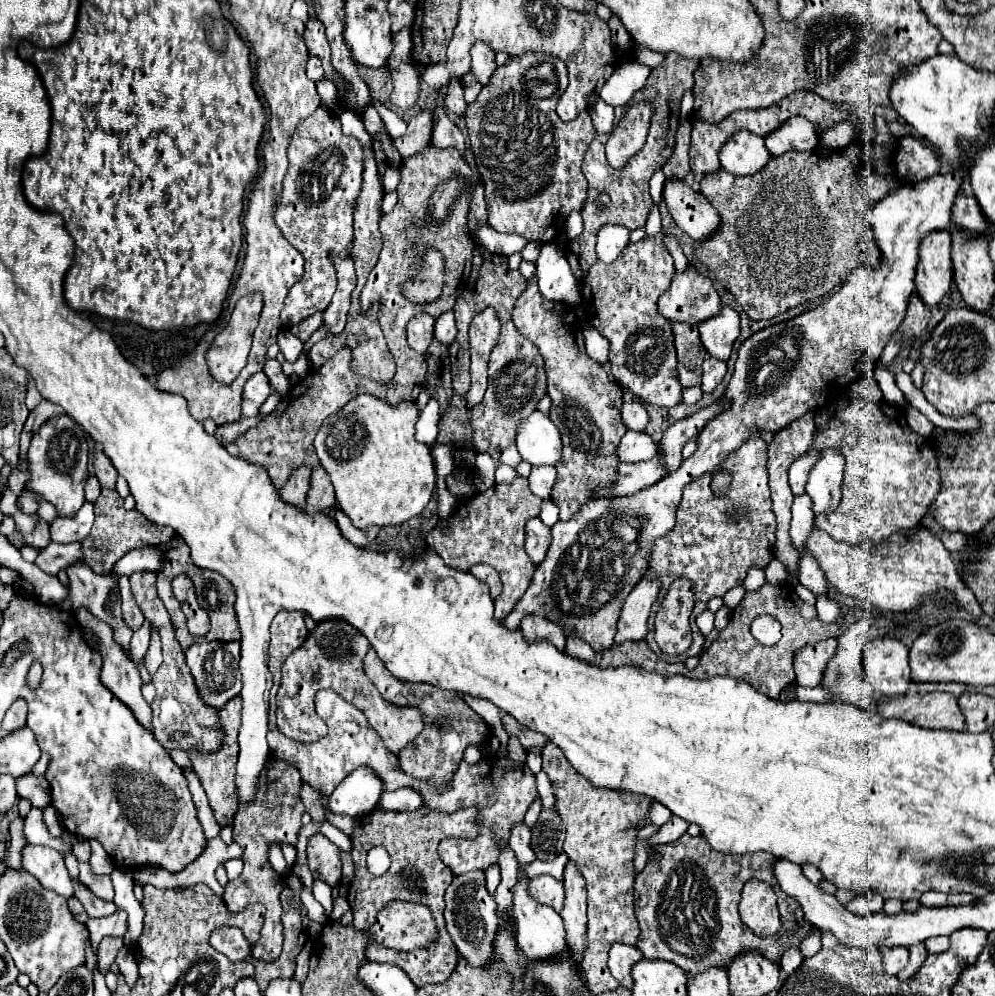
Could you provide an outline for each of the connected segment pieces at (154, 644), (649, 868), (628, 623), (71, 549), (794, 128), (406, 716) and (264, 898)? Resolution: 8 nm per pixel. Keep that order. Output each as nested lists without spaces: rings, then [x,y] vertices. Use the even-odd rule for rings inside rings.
[[[152,627],[152,639],[150,639],[148,647],[148,657],[144,657],[144,665],[148,669],[150,675],[156,673],[156,669],[162,663],[162,649],[160,649],[160,635],[156,633],[156,629]]]
[[[688,833],[674,843],[658,845],[656,853],[658,855],[650,855],[646,867],[636,875],[634,885],[636,919],[642,929],[636,945],[646,959],[670,961],[690,975],[698,975],[712,967],[726,969],[738,955],[748,951],[756,951],[778,965],[782,955],[790,947],[800,947],[814,929],[804,921],[800,903],[794,897],[784,895],[780,885],[776,885],[772,873],[776,857],[770,853],[716,853],[710,849],[704,835],[690,837]],[[748,879],[766,881],[776,889],[782,927],[775,935],[775,941],[752,933],[738,915],[740,891]],[[710,917],[716,917],[718,923],[710,923]]]
[[[642,579],[634,591],[624,601],[620,619],[618,619],[618,633],[616,633],[616,645],[624,641],[640,641],[648,633],[648,615],[658,599],[662,585],[660,579]]]
[[[50,543],[48,547],[44,547],[38,555],[38,559],[34,561],[42,571],[48,571],[50,575],[56,575],[62,569],[68,569],[70,565],[84,561],[84,549],[80,543],[66,543],[66,545],[58,545],[58,543]]]
[[[806,117],[788,119],[784,125],[780,125],[780,129],[772,131],[764,139],[766,139],[768,151],[774,157],[782,155],[790,149],[804,151],[804,149],[812,149],[818,145],[818,133],[816,133],[814,125],[810,125],[810,121],[806,121]]]
[[[320,621],[308,639],[282,665],[282,685],[276,697],[278,729],[303,743],[324,737],[328,728],[315,712],[314,697],[318,689],[332,689],[366,715],[372,729],[394,755],[414,741],[422,731],[422,713],[416,707],[398,707],[388,703],[376,685],[364,677],[362,663],[368,649],[368,639],[346,621]]]
[[[270,757],[264,763],[264,771],[260,773],[260,783],[256,789],[256,799],[248,801],[240,813],[234,817],[234,841],[242,847],[244,855],[244,871],[238,879],[228,881],[226,893],[224,893],[224,903],[230,911],[242,911],[248,903],[262,903],[266,907],[266,919],[262,925],[262,933],[258,943],[252,949],[252,955],[262,961],[274,961],[280,951],[282,951],[282,905],[280,905],[280,891],[282,891],[282,875],[278,875],[270,861],[268,861],[268,849],[272,843],[276,845],[296,845],[298,843],[298,833],[302,829],[302,813],[306,811],[304,805],[300,803],[300,785],[302,777],[300,773],[280,761]]]

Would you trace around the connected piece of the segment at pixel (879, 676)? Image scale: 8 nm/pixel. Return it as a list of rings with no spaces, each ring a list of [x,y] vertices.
[[[892,637],[868,641],[862,653],[864,679],[876,695],[904,695],[912,683],[908,647]]]

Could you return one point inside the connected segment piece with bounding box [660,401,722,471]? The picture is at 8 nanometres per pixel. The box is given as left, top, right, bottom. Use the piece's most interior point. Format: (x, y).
(675, 437)

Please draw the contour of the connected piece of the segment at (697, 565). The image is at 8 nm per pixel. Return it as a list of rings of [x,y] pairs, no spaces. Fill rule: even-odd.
[[[752,437],[738,451],[728,455],[724,465],[720,467],[724,471],[730,471],[732,477],[734,477],[732,487],[728,491],[728,497],[718,499],[712,493],[712,489],[710,489],[712,475],[702,475],[702,477],[694,479],[692,483],[688,483],[684,487],[684,495],[682,495],[682,501],[680,501],[680,507],[678,507],[678,515],[676,515],[676,527],[670,533],[666,533],[664,537],[656,539],[656,543],[654,543],[646,575],[654,575],[654,573],[660,575],[662,585],[666,589],[668,589],[668,585],[672,585],[680,577],[690,579],[692,585],[694,585],[695,607],[693,610],[694,614],[690,617],[693,641],[686,653],[682,653],[680,657],[668,659],[672,663],[682,663],[684,659],[702,653],[705,639],[700,633],[695,620],[702,611],[706,610],[708,599],[710,597],[722,597],[730,587],[734,587],[738,581],[742,581],[746,577],[746,573],[748,573],[748,569],[752,565],[758,565],[758,567],[764,569],[770,563],[770,559],[774,557],[772,547],[774,547],[774,533],[776,533],[776,515],[772,513],[772,499],[770,499],[770,489],[768,489],[766,463],[768,463],[768,445],[760,437]],[[736,505],[744,505],[744,517],[740,521],[734,521],[734,517],[730,517],[730,513],[736,513]]]

